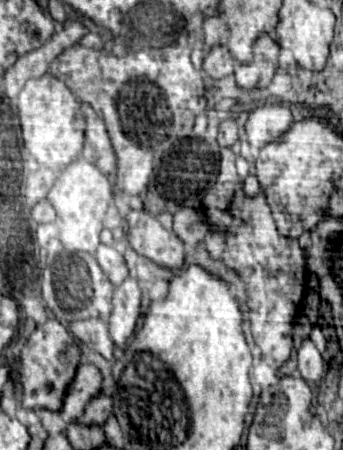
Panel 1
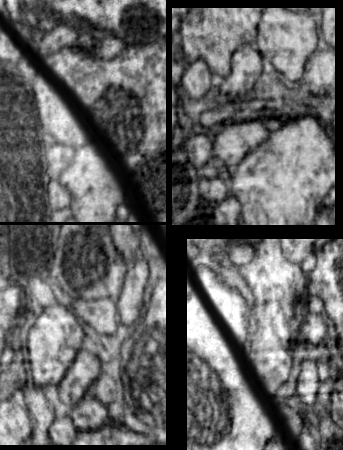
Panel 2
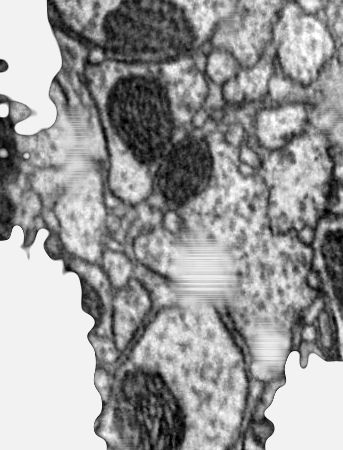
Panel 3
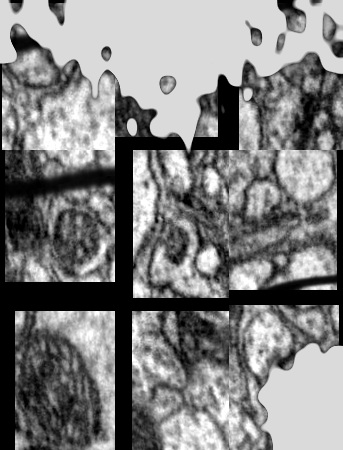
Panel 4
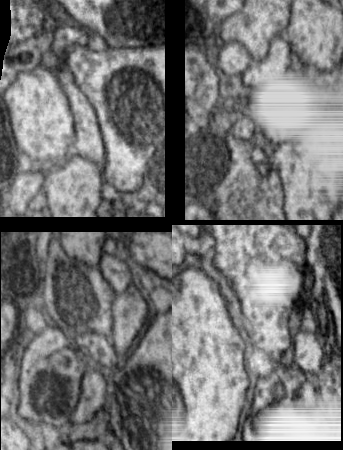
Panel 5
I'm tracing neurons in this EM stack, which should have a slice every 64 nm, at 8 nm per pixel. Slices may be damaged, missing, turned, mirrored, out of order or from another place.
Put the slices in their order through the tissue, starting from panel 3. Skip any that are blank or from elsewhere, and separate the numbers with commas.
3, 5, 1, 2, 4

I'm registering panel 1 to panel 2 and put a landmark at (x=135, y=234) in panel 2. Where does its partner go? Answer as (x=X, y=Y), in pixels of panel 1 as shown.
(x=119, y=256)

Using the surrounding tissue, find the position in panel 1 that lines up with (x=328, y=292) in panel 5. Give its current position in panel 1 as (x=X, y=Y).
(x=331, y=302)

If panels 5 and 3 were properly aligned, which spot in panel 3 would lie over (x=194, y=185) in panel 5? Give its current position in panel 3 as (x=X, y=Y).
(x=181, y=191)

